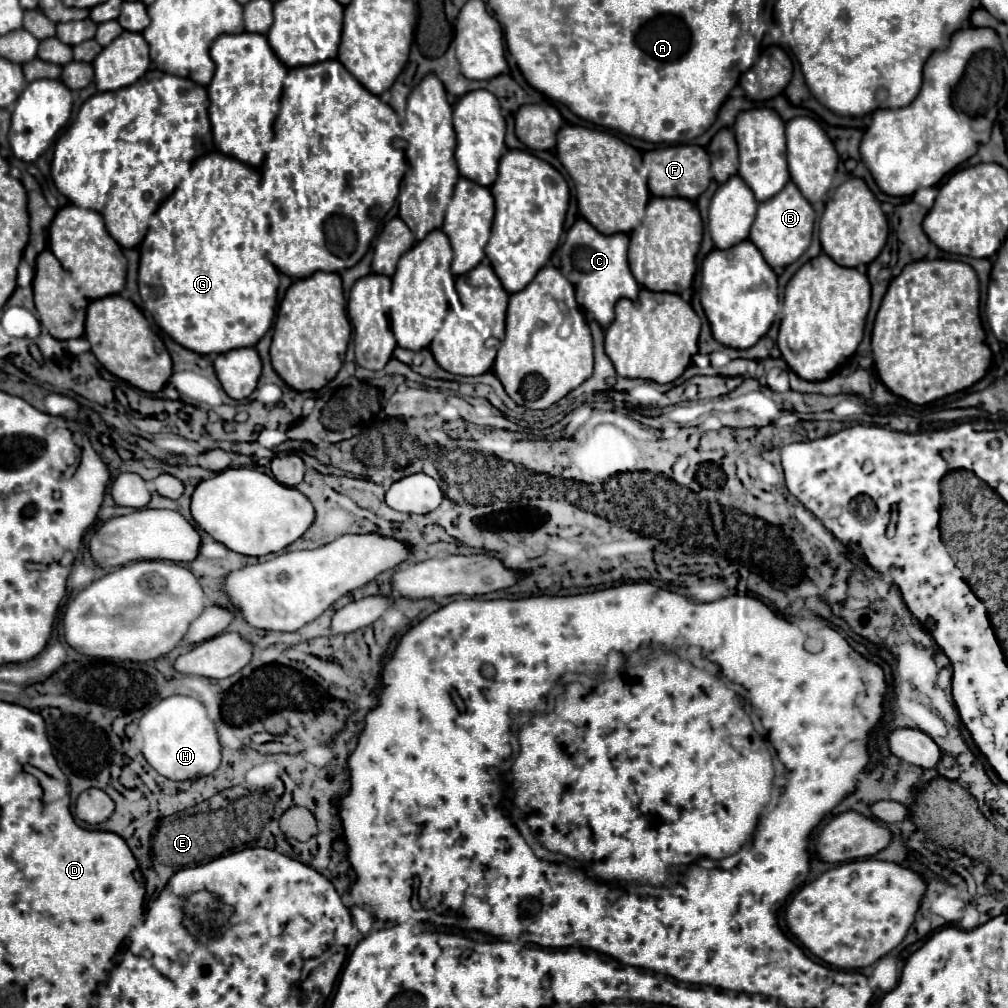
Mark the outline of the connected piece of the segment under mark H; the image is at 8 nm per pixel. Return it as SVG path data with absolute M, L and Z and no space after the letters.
M169 696L157 706L149 708L139 730L143 734L145 760L169 780L197 780L217 770L221 764L221 744L217 730L205 710L205 706L191 696Z

